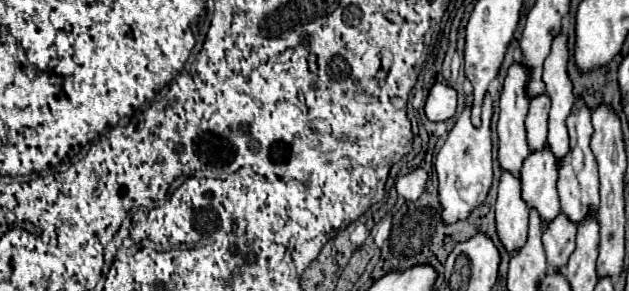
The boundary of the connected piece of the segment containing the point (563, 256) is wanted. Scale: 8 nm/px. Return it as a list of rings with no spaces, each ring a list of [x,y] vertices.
[[[558,215],[550,227],[544,227],[542,235],[544,253],[550,271],[562,271],[576,249],[576,227],[566,219],[566,215]]]

